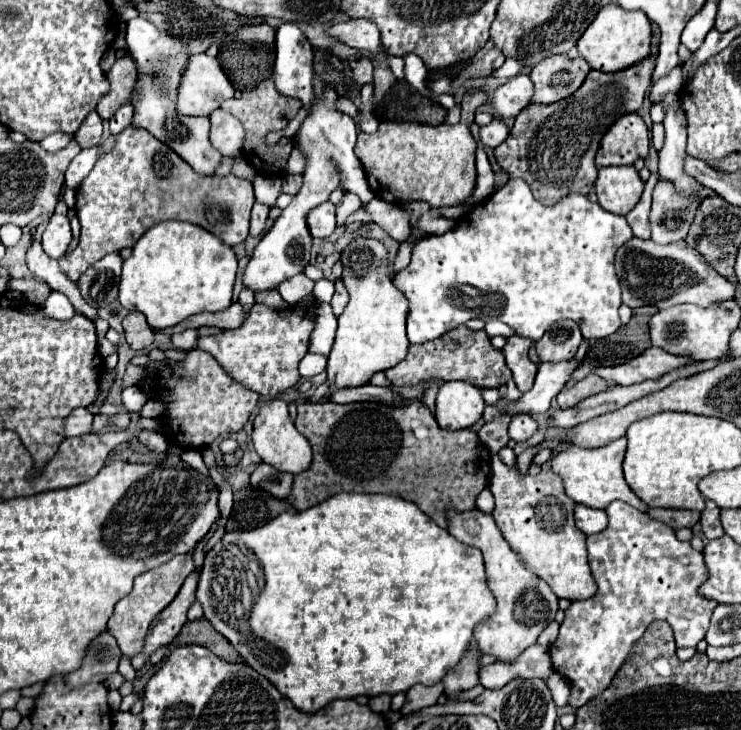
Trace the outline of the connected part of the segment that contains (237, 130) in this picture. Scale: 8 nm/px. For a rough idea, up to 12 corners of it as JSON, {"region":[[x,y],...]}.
{"region":[[223,110],[211,116],[211,144],[223,156],[243,156],[245,128]]}

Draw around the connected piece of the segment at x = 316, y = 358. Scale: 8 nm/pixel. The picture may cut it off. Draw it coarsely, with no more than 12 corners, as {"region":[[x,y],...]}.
{"region":[[307,352],[299,364],[303,378],[313,378],[327,366],[327,356]]}

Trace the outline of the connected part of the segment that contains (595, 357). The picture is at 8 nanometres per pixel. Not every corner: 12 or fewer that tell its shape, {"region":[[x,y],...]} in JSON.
{"region":[[655,306],[637,308],[627,326],[589,344],[585,362],[613,366],[651,346]]}

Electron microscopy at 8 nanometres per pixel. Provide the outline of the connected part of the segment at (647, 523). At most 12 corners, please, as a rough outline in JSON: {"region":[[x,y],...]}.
{"region":[[625,502],[587,536],[597,594],[551,646],[569,706],[611,684],[653,620],[705,638],[701,552]]}

